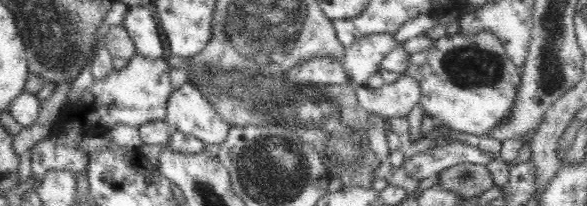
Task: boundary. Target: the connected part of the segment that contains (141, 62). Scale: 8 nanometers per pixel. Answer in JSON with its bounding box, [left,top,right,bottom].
[29,52,173,190]

